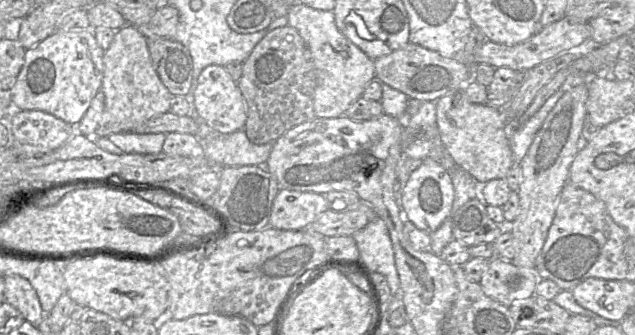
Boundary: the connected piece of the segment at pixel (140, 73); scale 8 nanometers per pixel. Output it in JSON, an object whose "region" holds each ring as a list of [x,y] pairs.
{"region":[[[127,24],[116,30],[111,44],[104,50],[103,64],[104,111],[93,138],[134,131],[143,121],[170,111],[172,95],[153,67],[146,37],[135,26]]]}

